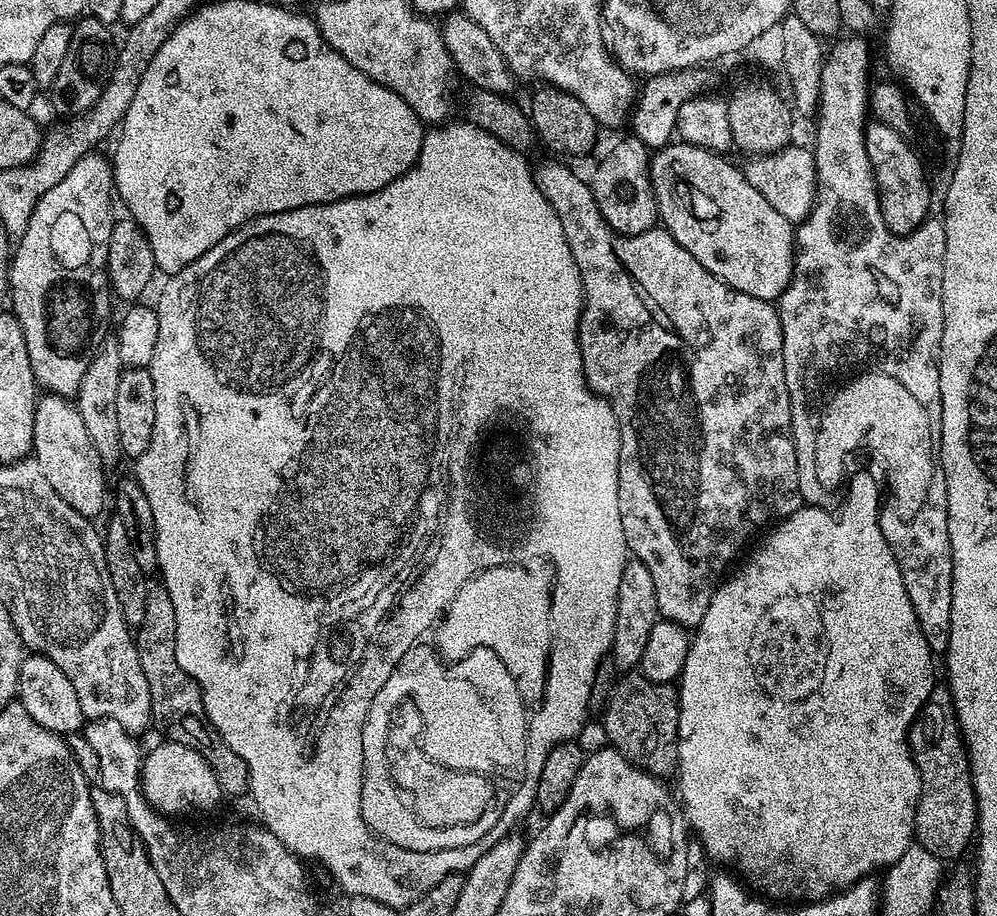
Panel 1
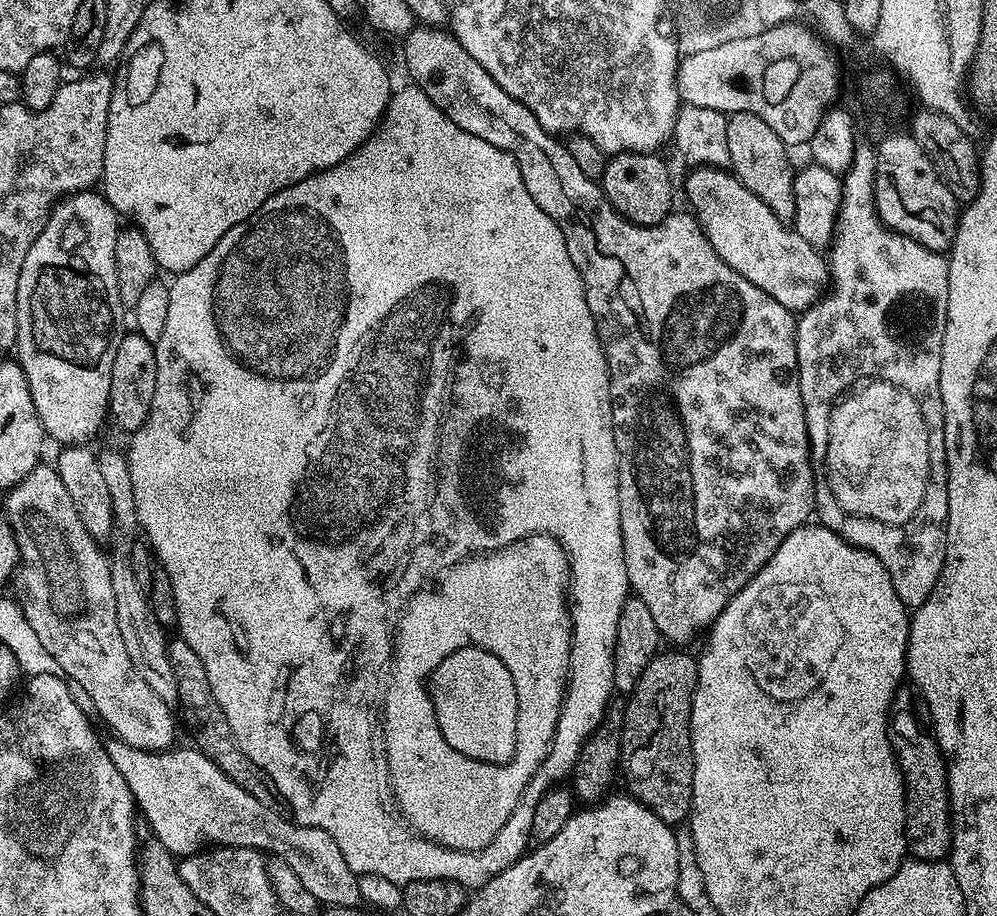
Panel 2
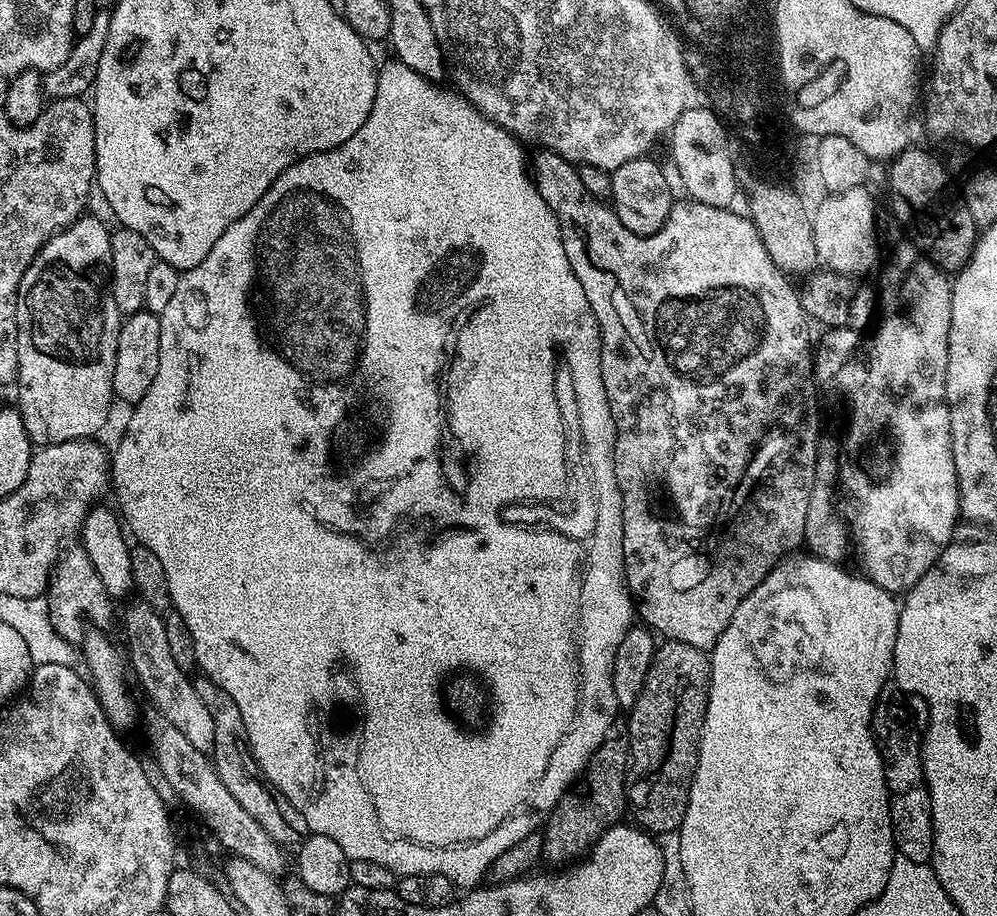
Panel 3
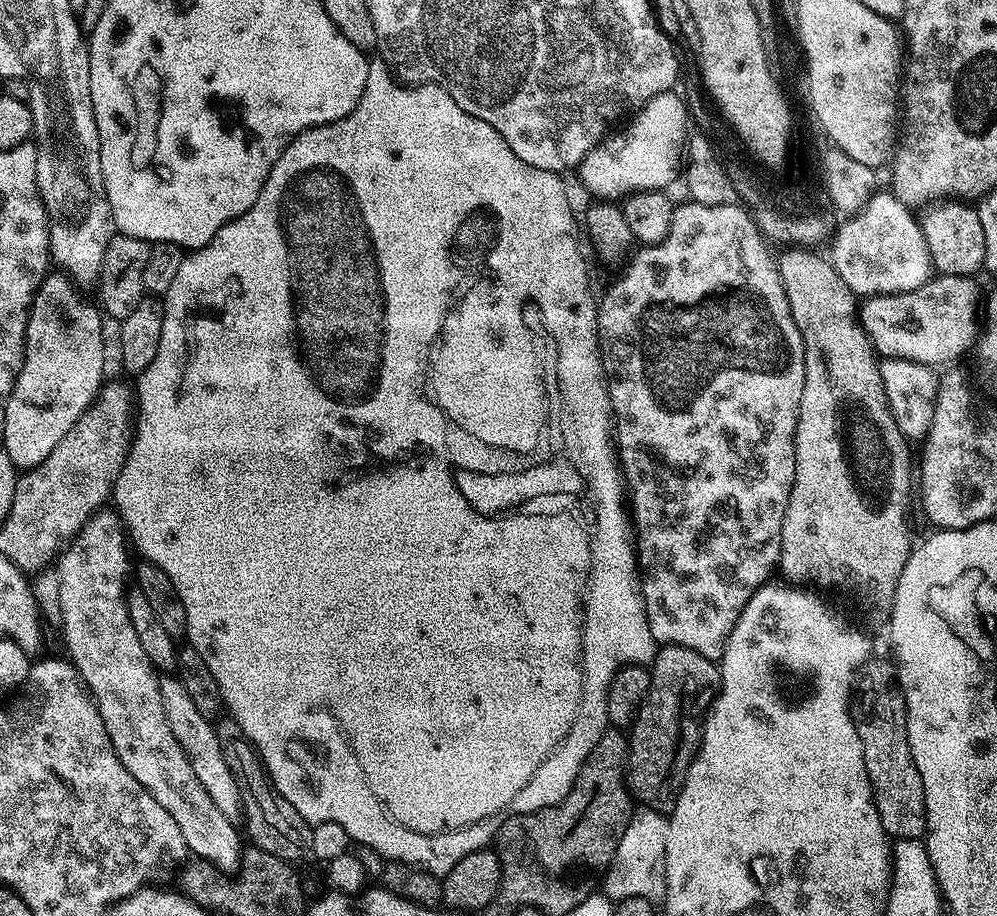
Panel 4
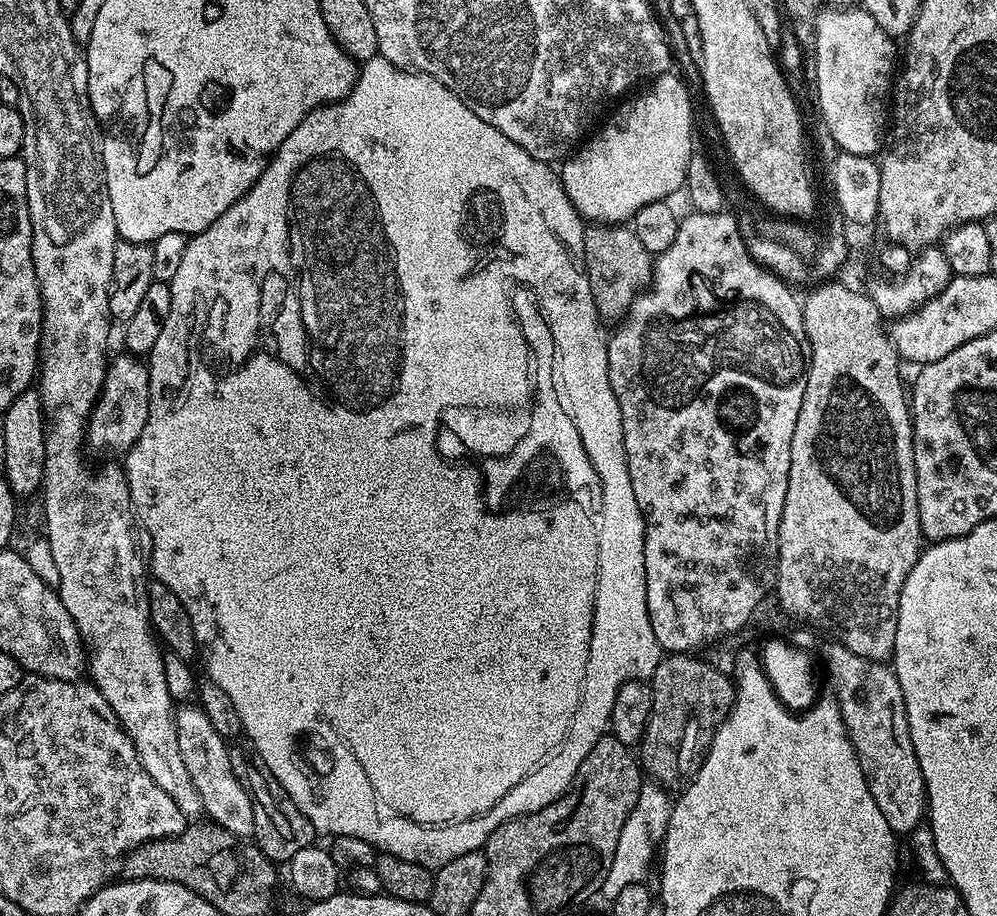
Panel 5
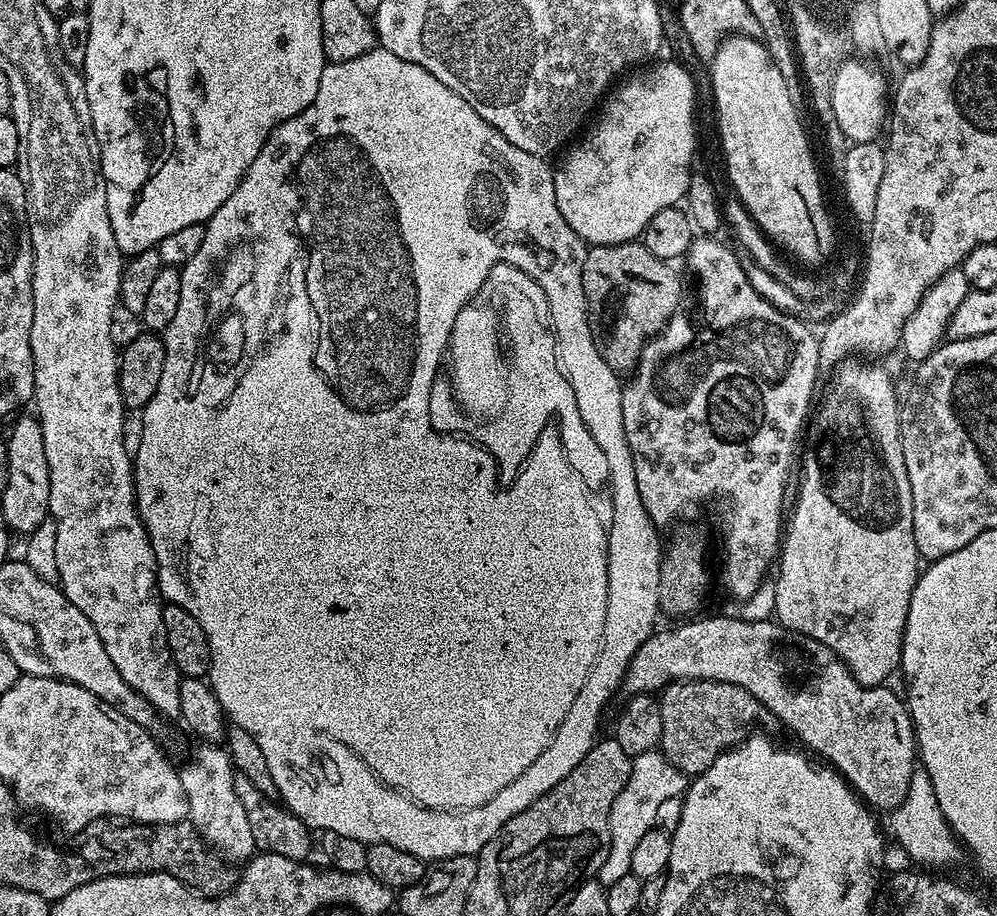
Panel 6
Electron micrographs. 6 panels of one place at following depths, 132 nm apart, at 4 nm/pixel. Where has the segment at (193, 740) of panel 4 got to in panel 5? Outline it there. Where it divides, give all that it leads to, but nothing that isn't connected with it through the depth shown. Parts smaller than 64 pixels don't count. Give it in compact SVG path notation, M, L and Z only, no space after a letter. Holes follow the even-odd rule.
M181 703L174 715L178 750L182 750L182 762L186 762L186 770L190 770L190 778L202 798L203 815L209 816L207 819L215 827L224 829L234 838L251 837L254 830L254 806L240 780L234 778L234 770L230 770L229 745L218 734L218 730L210 726L210 718L206 718L204 711L195 703Z

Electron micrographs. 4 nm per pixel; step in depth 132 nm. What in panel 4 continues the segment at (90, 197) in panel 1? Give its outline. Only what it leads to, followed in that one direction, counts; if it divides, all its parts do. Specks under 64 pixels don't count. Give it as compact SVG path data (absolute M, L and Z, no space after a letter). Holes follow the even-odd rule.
M45 278L28 309L24 335L24 365L14 390L2 404L6 426L2 451L10 454L17 469L38 466L66 438L66 434L96 401L104 377L105 317L76 289L72 278Z

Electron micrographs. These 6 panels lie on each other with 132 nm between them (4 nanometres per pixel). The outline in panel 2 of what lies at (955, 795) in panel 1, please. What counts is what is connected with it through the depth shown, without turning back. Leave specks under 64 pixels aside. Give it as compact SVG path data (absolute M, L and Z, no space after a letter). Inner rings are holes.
M899 710L893 711L891 713L890 719L888 721L888 737L892 743L892 749L896 755L896 761L900 767L900 772L904 775L904 793L908 801L906 802L906 826L904 827L904 833L908 839L908 852L911 853L915 859L918 860L944 860L945 857L949 855L950 849L952 847L952 806L948 798L948 785L946 783L946 765L944 763L944 757L940 754L940 748L936 744L935 735L931 731L925 730L923 732L920 729L920 724L911 716L908 712L899 712Z

